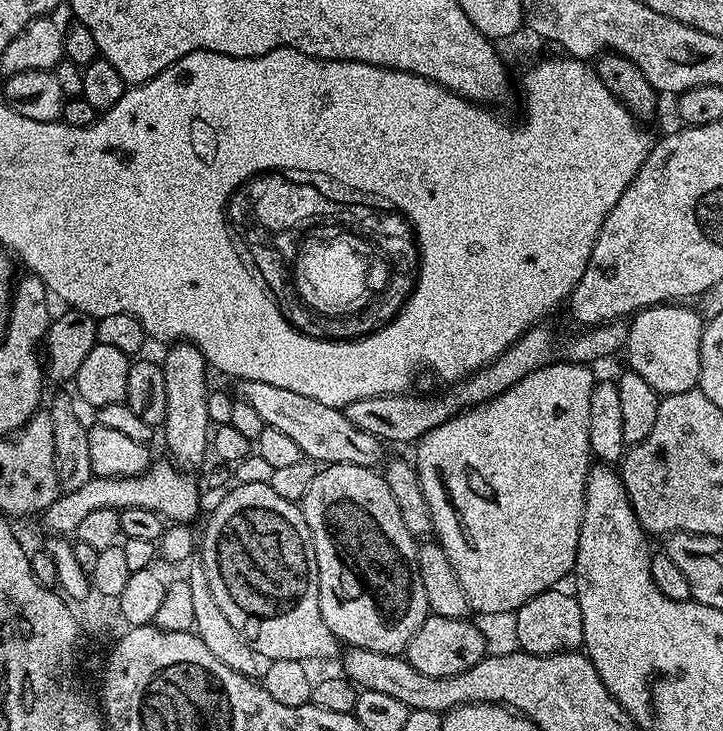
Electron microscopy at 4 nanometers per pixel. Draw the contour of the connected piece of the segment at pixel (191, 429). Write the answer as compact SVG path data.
M176 342L171 345L172 348L165 354L162 359L162 367L164 377L166 378L166 418L162 425L164 431L164 444L168 447L168 452L173 461L181 469L192 470L188 468L196 468L204 460L204 455L210 452L210 421L206 414L206 402L210 385L208 385L208 372L210 373L210 365L204 359L204 355L200 353L200 349L191 342Z

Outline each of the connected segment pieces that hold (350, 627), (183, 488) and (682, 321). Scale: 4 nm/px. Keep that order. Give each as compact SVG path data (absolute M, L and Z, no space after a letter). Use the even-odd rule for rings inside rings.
M330 464L321 467L317 471L314 482L310 482L310 490L306 490L302 507L306 526L310 526L310 534L314 542L314 554L318 566L318 586L320 587L320 609L328 629L336 635L337 641L348 646L362 646L366 650L378 650L382 654L390 654L391 656L403 653L407 649L410 638L418 630L420 623L430 613L426 602L426 590L422 590L422 578L418 574L417 537L412 536L410 530L406 530L406 525L402 523L402 514L398 514L398 505L394 503L394 494L390 494L390 486L386 486L383 475L376 468L354 466L353 464Z
M149 463L139 476L93 476L78 490L64 492L56 497L42 513L44 528L56 538L64 538L75 533L78 522L93 510L107 508L141 508L164 517L165 521L191 525L192 519L200 512L200 488L175 463ZM184 475L184 476L183 476Z
M669 302L642 308L628 324L627 367L646 378L661 397L693 391L700 382L700 347L706 320L699 311L680 307L684 306Z

